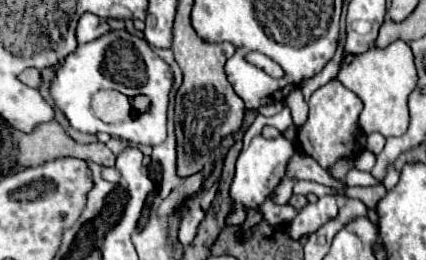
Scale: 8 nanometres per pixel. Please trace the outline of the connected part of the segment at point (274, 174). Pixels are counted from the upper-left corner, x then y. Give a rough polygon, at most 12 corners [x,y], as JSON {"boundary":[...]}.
{"boundary":[[255,137],[237,159],[225,225],[241,227],[285,177],[295,147]]}

